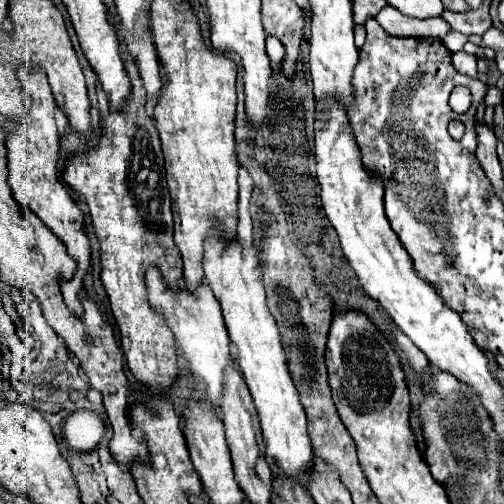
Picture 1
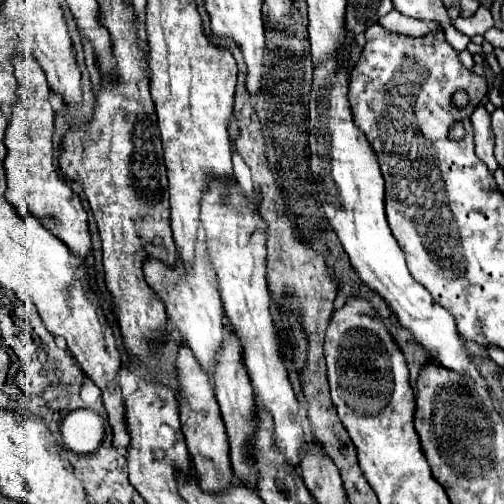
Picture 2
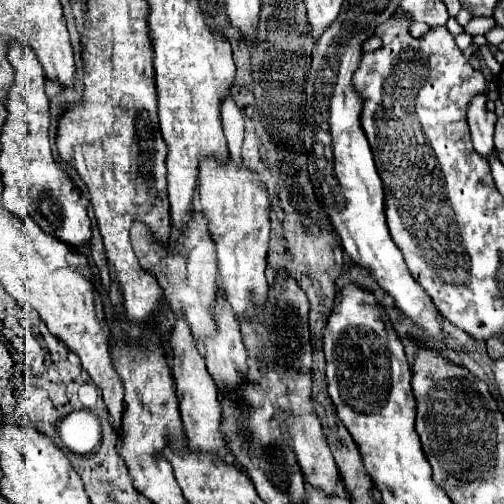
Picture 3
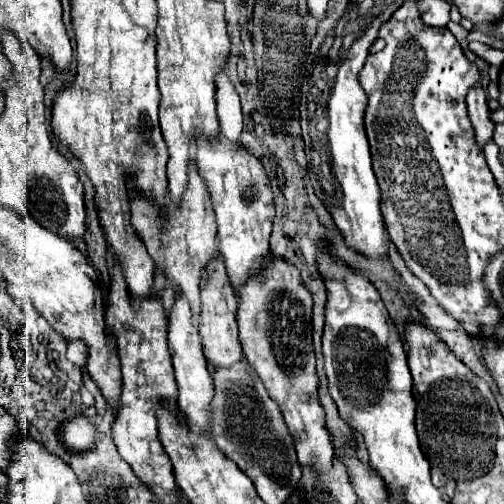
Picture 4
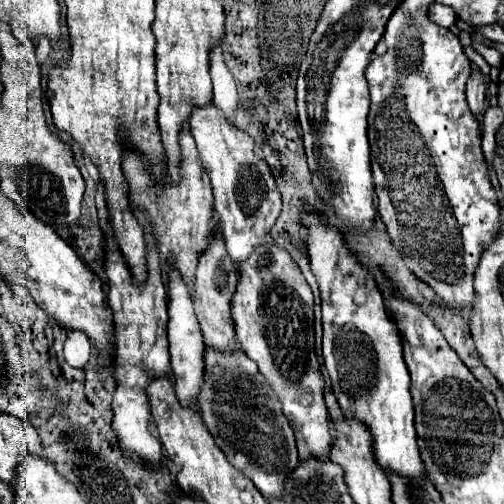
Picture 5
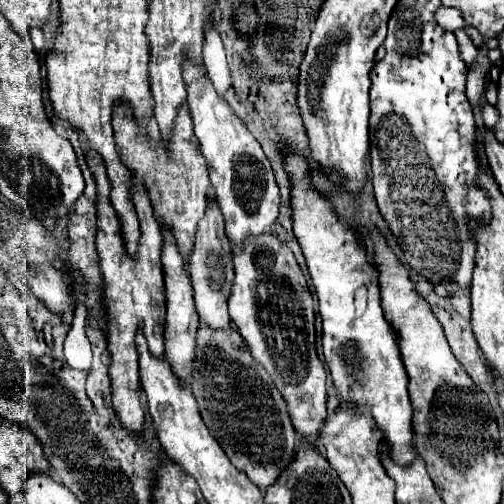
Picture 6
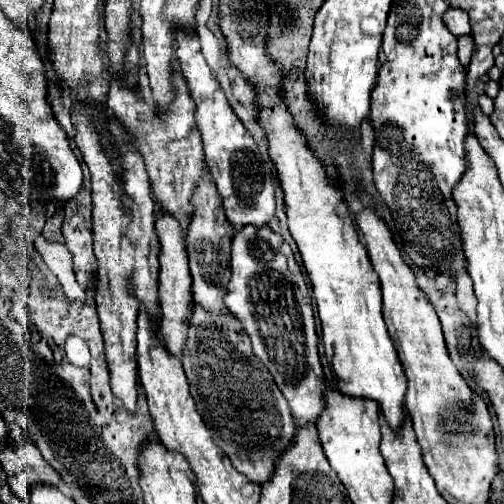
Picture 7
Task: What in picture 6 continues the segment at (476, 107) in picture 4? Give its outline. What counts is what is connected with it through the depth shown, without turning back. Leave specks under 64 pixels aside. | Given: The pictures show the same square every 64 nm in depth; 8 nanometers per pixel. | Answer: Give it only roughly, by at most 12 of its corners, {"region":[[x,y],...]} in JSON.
{"region":[[486,48],[470,66],[466,96],[476,104],[486,88]]}

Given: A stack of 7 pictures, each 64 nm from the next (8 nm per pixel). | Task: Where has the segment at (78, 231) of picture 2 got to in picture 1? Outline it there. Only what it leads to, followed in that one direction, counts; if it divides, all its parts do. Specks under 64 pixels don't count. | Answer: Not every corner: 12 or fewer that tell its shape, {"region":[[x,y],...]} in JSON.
{"region":[[18,68],[30,108],[6,140],[12,194],[78,262],[60,284],[82,314],[84,216],[58,178],[56,100],[42,70]]}

